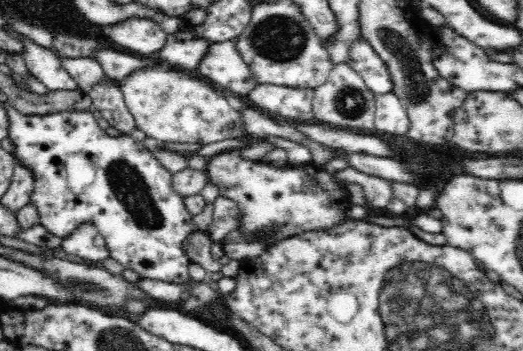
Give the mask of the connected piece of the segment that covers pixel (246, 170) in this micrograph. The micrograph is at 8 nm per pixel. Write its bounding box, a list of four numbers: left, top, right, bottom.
[205,151,351,262]

